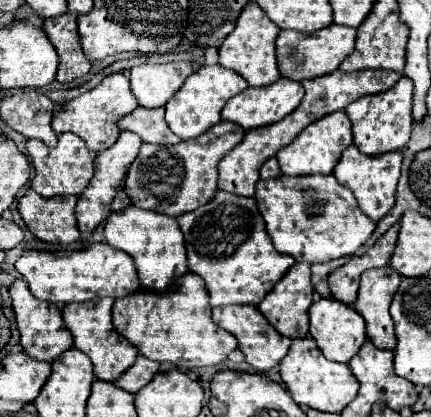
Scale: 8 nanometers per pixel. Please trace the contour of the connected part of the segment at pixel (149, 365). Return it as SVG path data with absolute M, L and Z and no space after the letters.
M138 356L136 364L132 368L128 368L128 372L124 372L124 376L114 380L114 386L122 388L130 394L136 394L142 386L146 386L152 380L152 376L156 372L158 372L158 362L148 360L144 356Z

